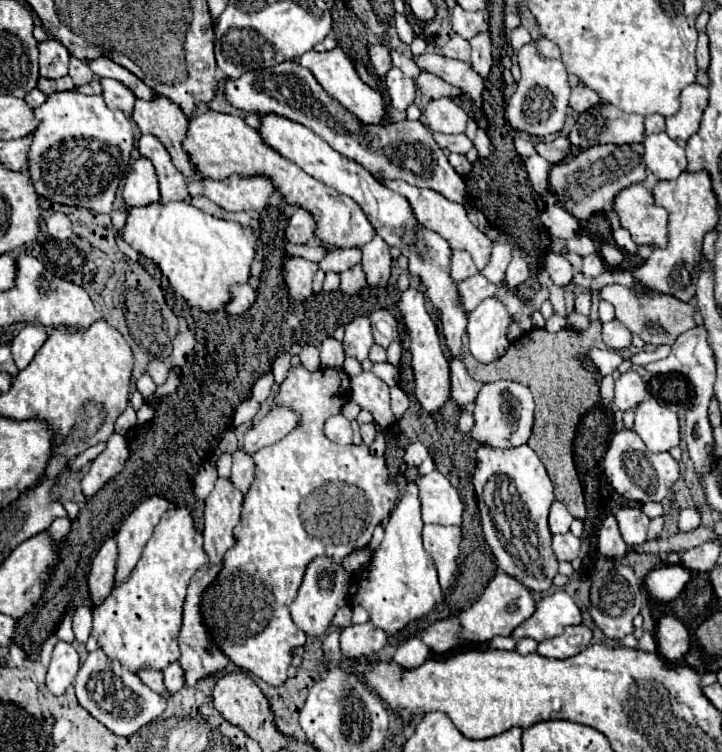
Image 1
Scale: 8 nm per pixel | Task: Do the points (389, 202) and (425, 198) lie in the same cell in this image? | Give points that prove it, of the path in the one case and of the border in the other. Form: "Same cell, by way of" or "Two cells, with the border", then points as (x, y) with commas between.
Two cells, with the border (376, 176), (379, 183), (386, 185), (391, 191), (407, 199), (419, 225), (423, 225), (424, 228), (438, 233), (451, 247)

